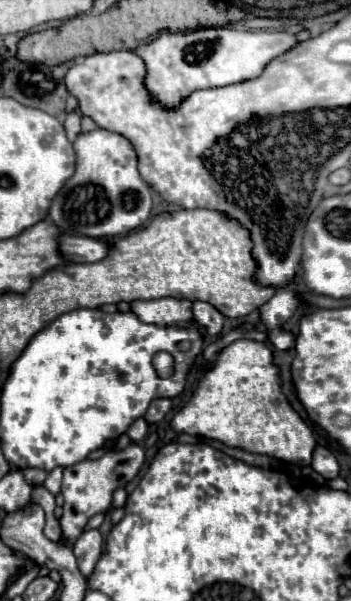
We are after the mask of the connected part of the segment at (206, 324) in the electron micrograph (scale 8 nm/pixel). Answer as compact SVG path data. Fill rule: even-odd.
M194 301L194 321L214 337L220 335L224 325L224 317L220 315L220 311L204 301Z

